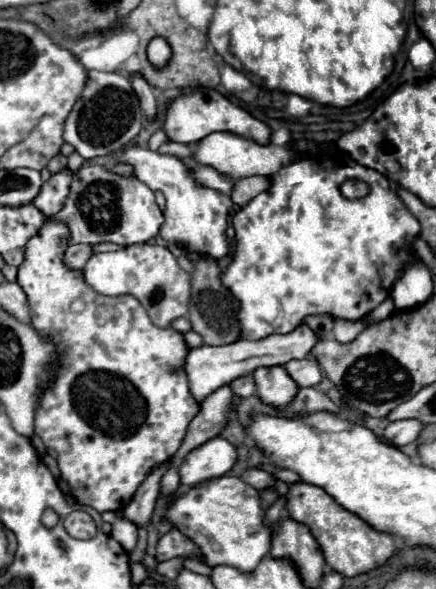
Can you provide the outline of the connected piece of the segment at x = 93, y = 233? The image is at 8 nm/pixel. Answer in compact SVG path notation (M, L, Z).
M105 166L79 168L73 176L71 194L67 198L67 204L63 206L63 212L55 214L53 218L63 220L69 226L69 244L143 244L149 238L157 236L163 224L163 212L155 202L153 190L137 178L115 176L115 172L107 172Z

